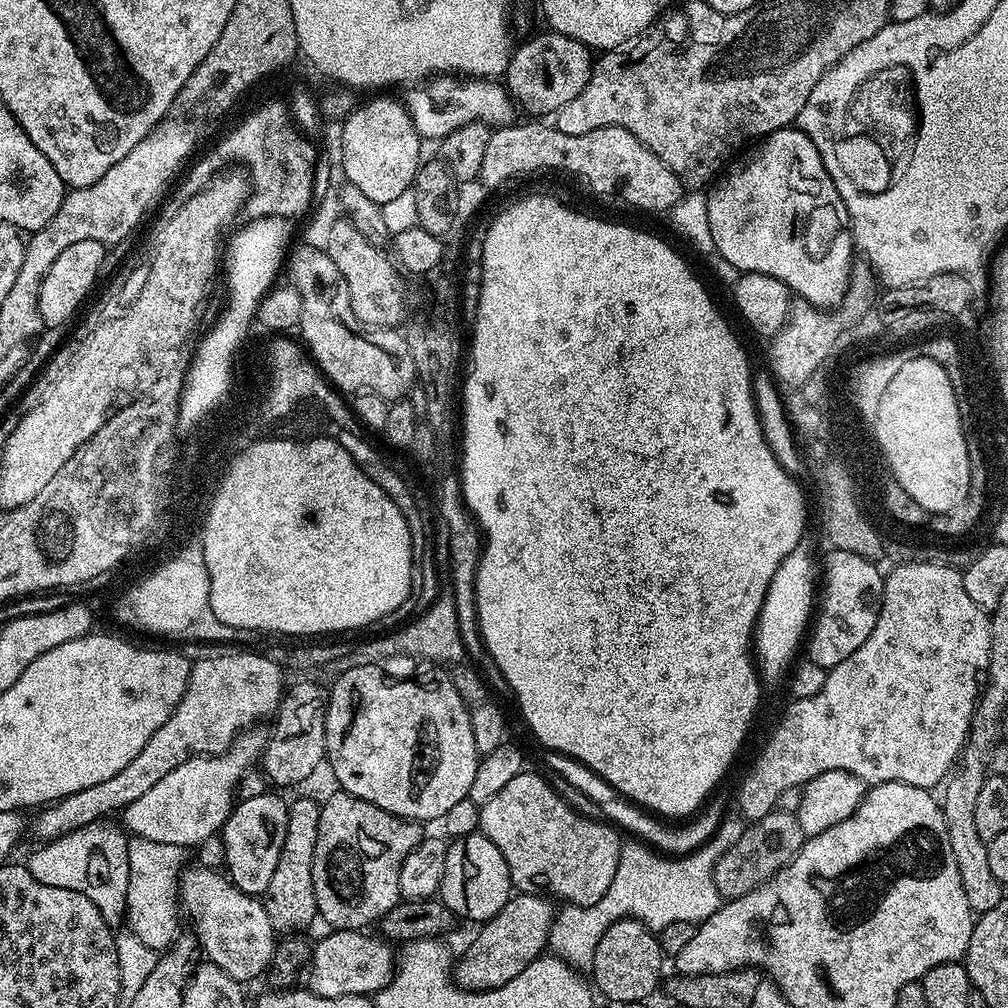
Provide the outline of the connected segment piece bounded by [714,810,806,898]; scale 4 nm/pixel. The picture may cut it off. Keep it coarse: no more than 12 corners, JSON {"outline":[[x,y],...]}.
{"outline":[[794,812],[749,823],[716,857],[721,897],[750,894],[799,854]]}

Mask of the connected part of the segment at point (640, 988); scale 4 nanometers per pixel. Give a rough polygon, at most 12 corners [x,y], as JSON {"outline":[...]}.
{"outline":[[629,918],[612,924],[590,975],[626,1006],[649,999],[666,957],[657,933]]}

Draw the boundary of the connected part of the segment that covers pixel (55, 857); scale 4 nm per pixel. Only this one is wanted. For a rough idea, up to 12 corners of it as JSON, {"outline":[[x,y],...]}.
{"outline":[[104,826],[47,841],[38,882],[86,894],[107,924],[127,914],[129,837]]}

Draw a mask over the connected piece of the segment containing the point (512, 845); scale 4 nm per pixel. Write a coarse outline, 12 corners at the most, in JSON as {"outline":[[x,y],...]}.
{"outline":[[525,770],[481,807],[512,887],[594,906],[620,836]]}

